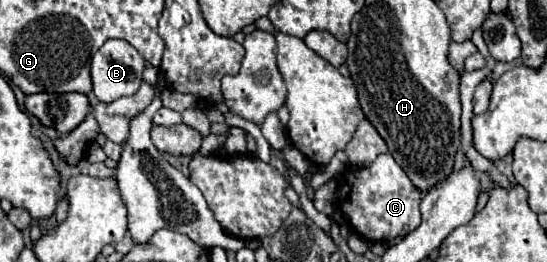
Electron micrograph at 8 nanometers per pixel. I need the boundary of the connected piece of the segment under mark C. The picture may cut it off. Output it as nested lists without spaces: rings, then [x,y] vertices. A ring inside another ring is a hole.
[[[379,155],[367,169],[355,169],[339,179],[337,207],[347,213],[351,227],[369,241],[391,241],[415,231],[421,221],[419,203],[423,193],[411,183],[407,173],[387,155]]]

